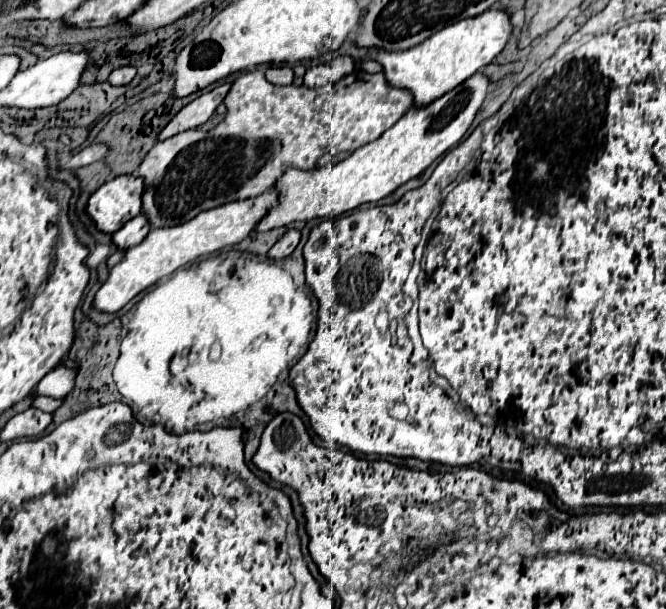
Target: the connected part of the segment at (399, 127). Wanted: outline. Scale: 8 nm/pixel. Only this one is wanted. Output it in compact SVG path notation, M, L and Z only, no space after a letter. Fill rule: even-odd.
M475 73L465 79L461 85L445 93L443 97L431 101L423 107L409 107L409 111L389 127L375 141L355 149L349 157L339 163L327 163L315 169L287 169L283 177L277 181L277 189L281 191L279 205L265 215L257 231L269 231L273 227L289 225L293 221L309 221L315 217L337 217L345 211L351 211L363 203L375 203L395 191L399 185L417 177L423 169L427 169L439 155L449 151L465 131L471 127L477 111L481 109L489 89L491 79L485 73Z

